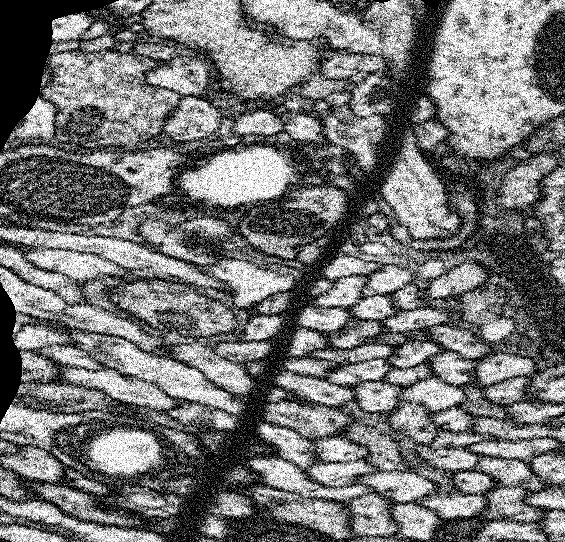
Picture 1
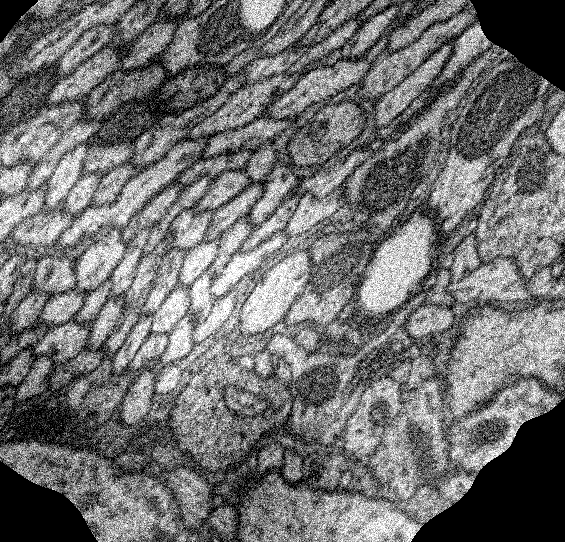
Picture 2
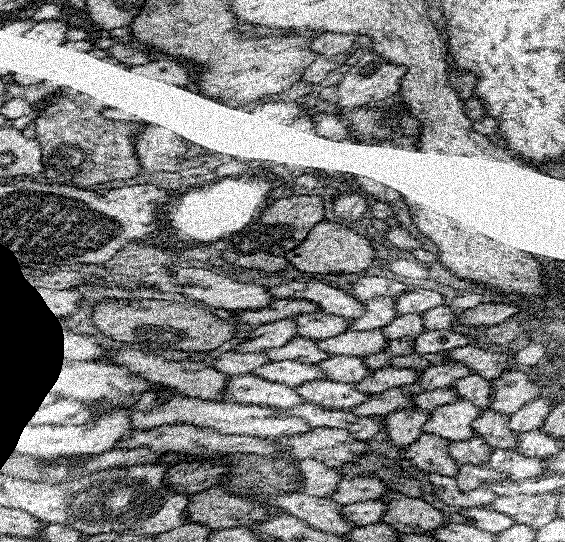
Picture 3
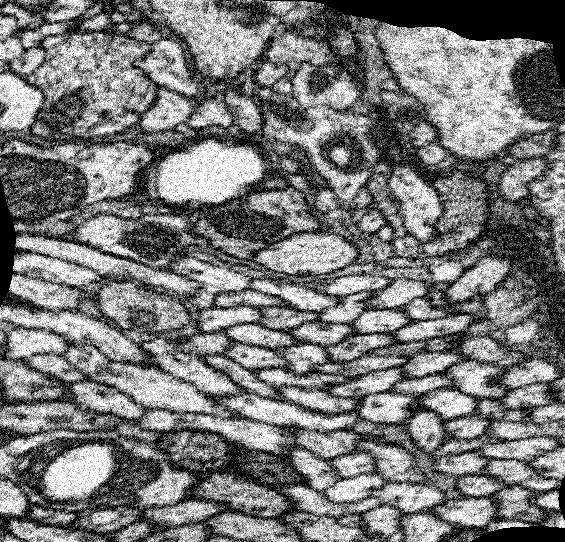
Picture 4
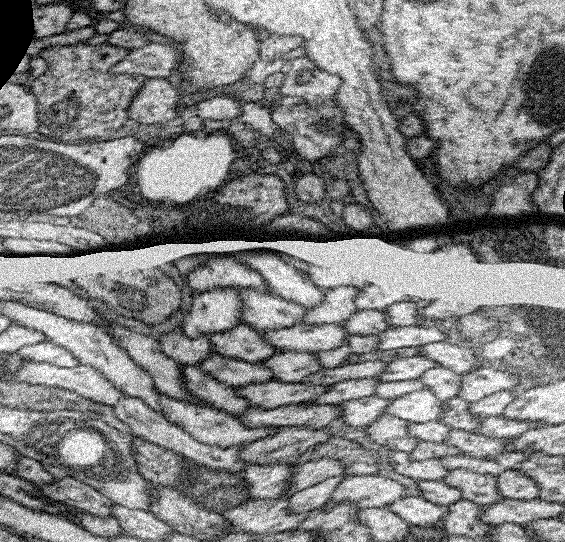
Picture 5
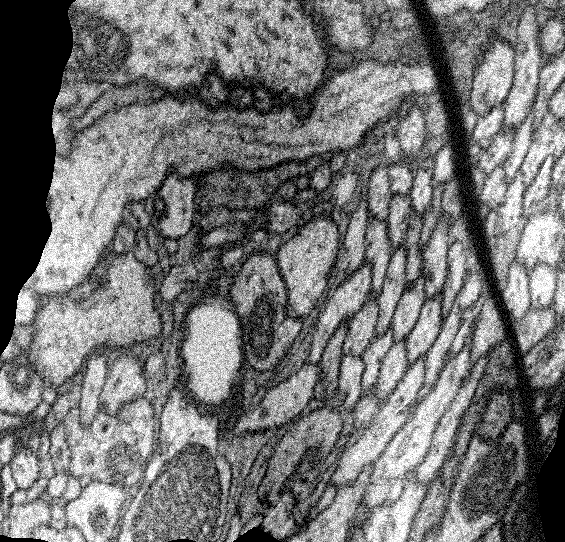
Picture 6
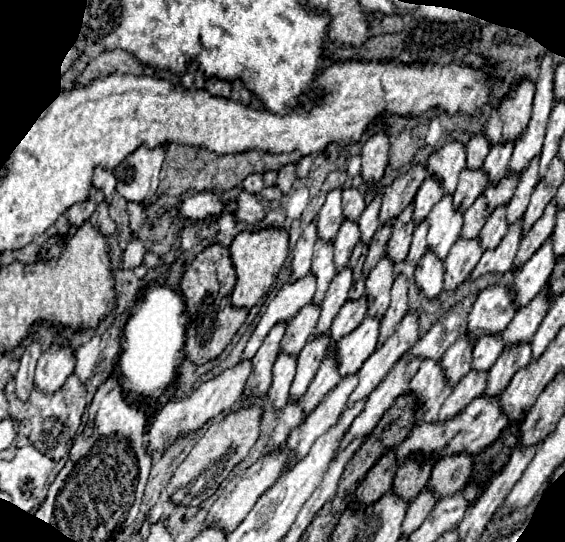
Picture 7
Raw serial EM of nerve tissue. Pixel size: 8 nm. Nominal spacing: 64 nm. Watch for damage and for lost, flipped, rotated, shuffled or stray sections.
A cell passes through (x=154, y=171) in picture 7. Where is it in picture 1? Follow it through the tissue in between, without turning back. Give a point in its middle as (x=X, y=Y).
(x=377, y=95)

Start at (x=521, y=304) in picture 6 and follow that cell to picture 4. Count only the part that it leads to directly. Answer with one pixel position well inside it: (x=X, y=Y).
(x=351, y=466)

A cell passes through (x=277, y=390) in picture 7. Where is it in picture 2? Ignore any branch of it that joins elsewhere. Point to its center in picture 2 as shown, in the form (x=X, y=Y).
(x=276, y=186)

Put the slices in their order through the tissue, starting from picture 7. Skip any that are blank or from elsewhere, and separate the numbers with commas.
7, 6, 3, 5, 1, 4, 2

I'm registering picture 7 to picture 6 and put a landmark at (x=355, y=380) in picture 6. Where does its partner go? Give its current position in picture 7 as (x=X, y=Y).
(x=294, y=370)

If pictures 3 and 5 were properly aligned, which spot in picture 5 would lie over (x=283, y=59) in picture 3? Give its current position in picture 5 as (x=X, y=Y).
(x=234, y=54)

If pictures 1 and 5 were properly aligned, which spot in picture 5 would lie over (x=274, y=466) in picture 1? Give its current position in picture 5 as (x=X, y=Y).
(x=267, y=509)

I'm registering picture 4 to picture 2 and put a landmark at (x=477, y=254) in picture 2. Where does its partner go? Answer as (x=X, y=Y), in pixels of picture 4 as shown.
(x=161, y=107)

